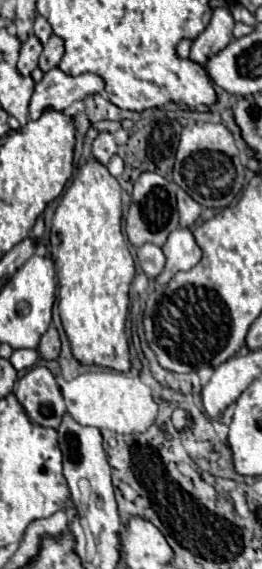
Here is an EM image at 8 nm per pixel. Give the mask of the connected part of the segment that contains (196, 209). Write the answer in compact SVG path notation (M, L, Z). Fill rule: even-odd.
M182 188L178 190L178 212L180 212L180 226L192 226L200 216L202 206L192 200Z

